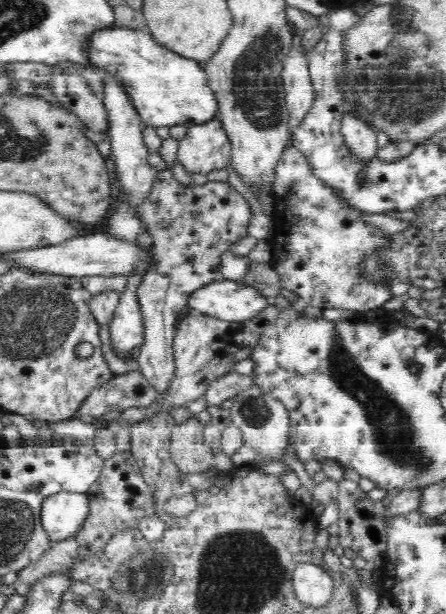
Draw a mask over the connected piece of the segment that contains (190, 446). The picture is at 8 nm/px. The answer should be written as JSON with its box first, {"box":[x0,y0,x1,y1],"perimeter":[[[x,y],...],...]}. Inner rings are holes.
{"box":[171,418,212,475],"perimeter":[[[197,418],[188,419],[173,428],[171,459],[185,475],[210,468],[212,454],[204,438],[204,426]]]}

